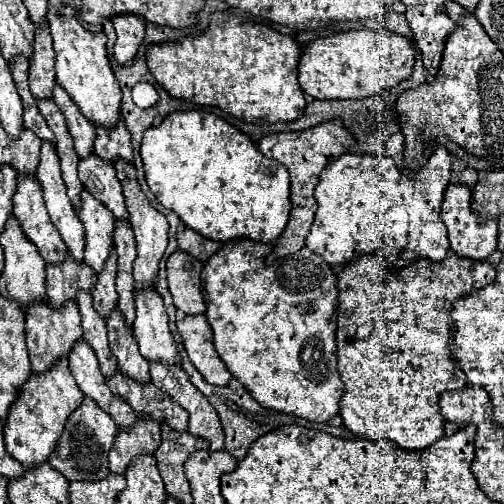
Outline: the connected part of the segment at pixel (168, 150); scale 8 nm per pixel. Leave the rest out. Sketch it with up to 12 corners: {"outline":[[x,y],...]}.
{"outline":[[213,112],[145,132],[159,204],[209,240],[273,242],[287,168]]}

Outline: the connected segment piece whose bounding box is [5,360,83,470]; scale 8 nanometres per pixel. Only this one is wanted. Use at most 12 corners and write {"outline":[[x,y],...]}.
{"outline":[[67,360],[31,376],[9,410],[5,448],[47,462],[83,392]]}

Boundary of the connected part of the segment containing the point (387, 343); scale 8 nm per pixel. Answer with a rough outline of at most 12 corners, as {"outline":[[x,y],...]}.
{"outline":[[447,254],[337,272],[339,414],[421,450],[467,386],[449,312],[495,280]]}

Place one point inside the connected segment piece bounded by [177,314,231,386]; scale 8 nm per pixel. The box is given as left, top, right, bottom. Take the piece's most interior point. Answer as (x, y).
(197, 338)

